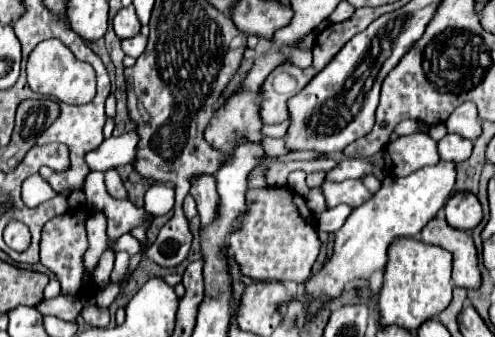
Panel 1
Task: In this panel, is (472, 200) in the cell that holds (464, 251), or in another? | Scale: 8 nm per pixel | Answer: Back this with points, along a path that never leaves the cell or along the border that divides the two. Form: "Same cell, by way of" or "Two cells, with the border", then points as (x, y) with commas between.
Two cells, with the border (443, 215), (446, 218), (447, 224), (450, 225), (450, 227), (455, 227), (460, 231), (471, 232)

